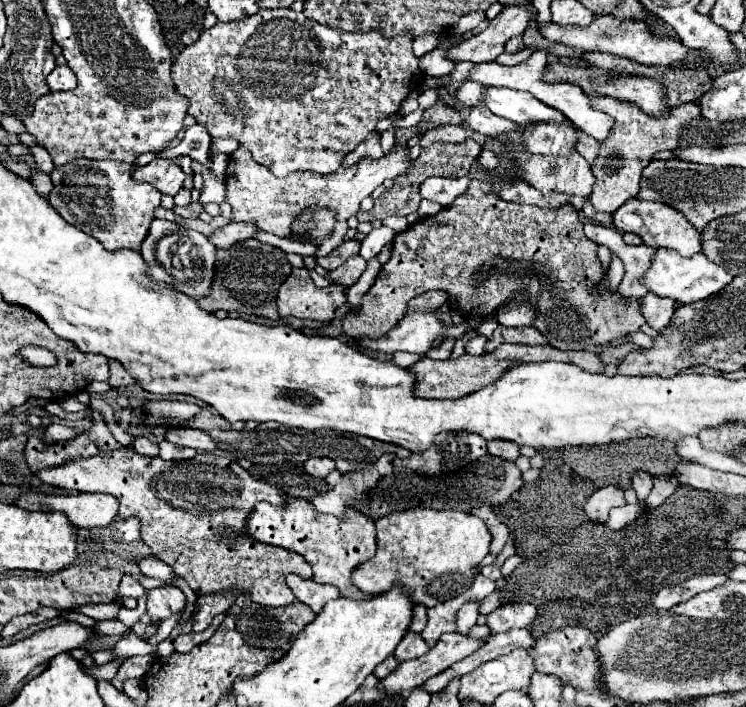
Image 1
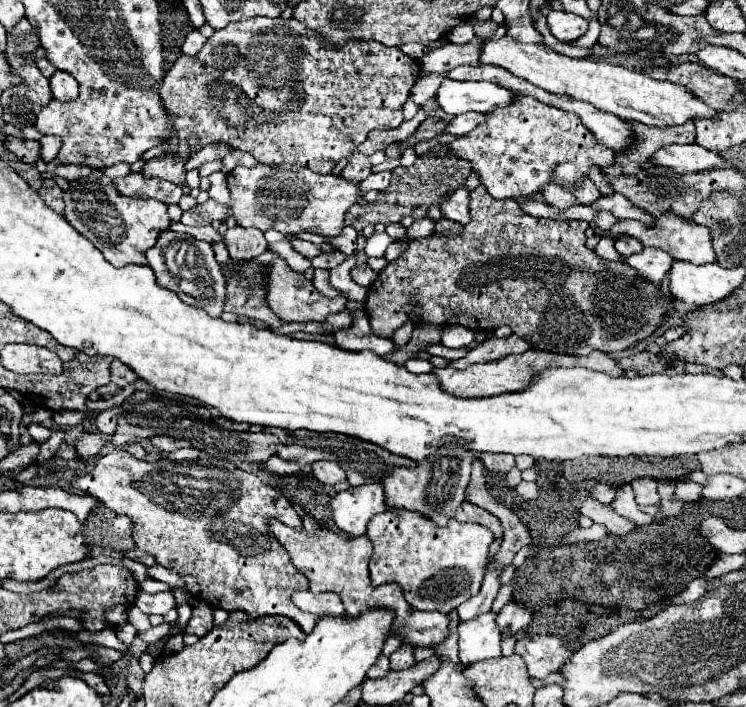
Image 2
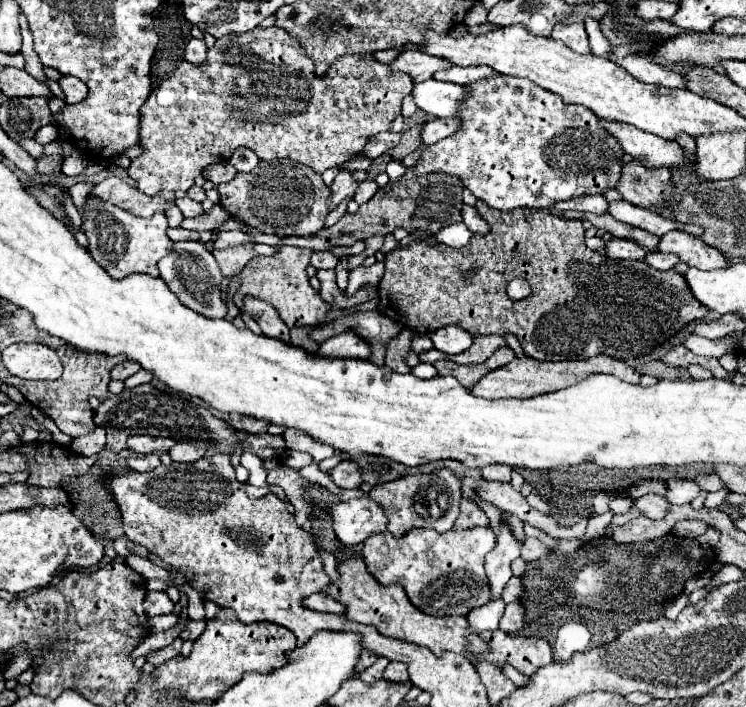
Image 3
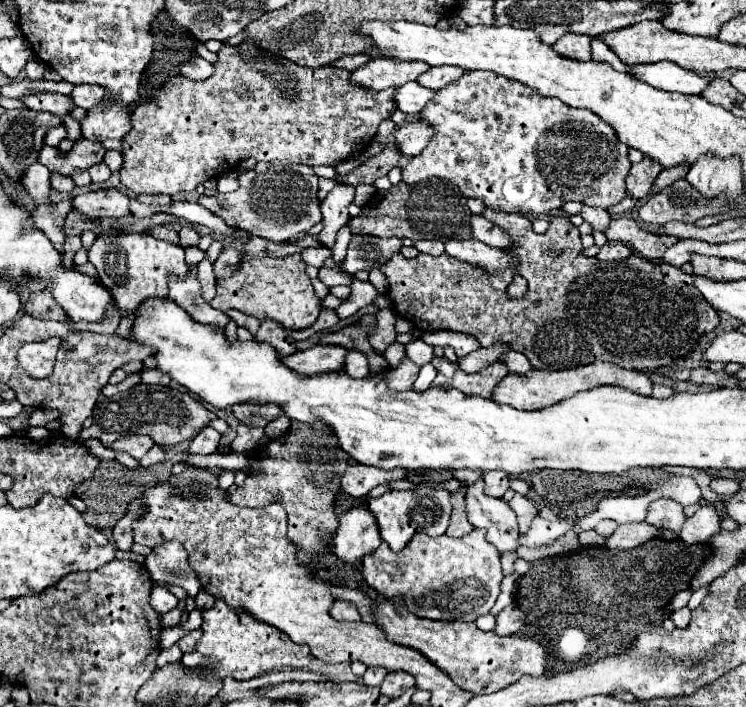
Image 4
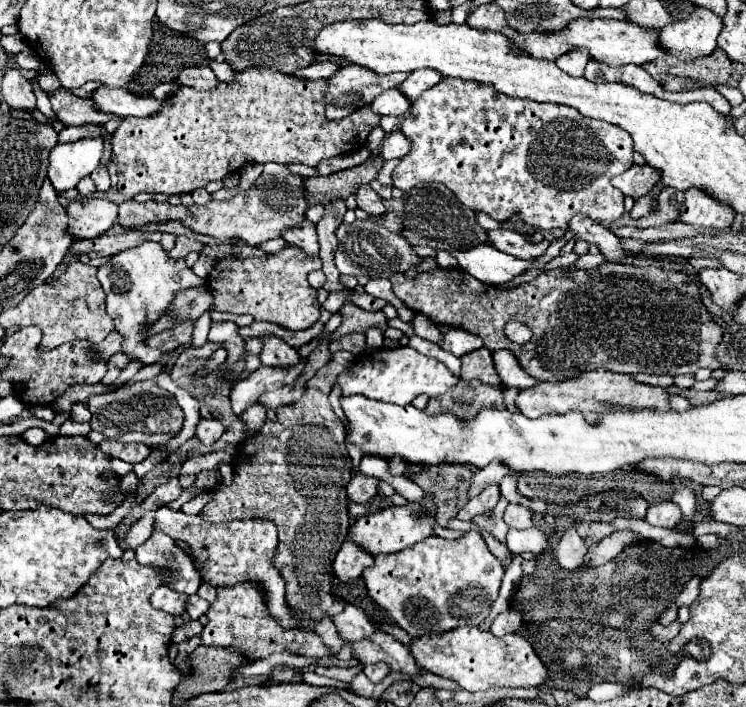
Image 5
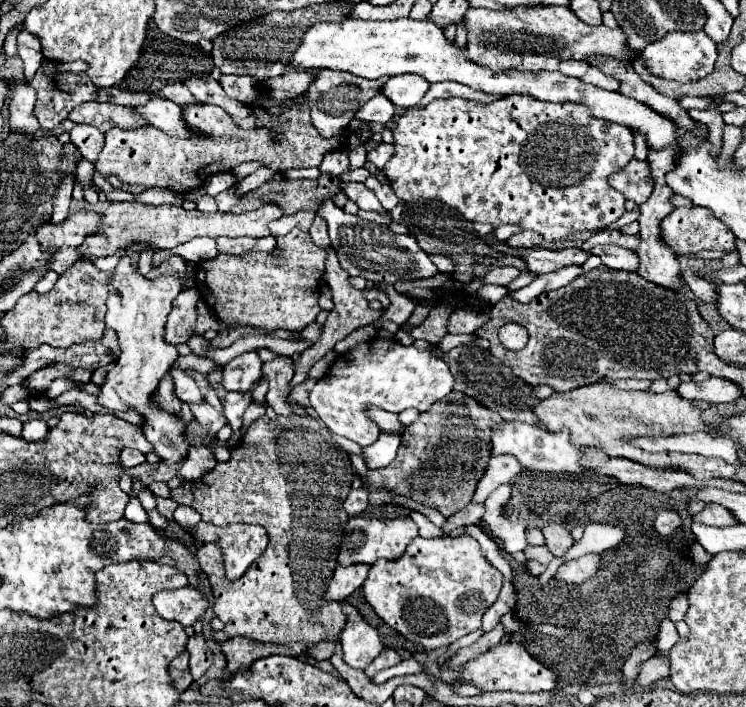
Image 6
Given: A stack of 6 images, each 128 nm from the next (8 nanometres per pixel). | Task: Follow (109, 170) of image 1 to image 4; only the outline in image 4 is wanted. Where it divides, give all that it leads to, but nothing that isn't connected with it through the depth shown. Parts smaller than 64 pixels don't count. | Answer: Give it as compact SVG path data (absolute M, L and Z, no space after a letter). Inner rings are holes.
M114 228L112 236L96 236L88 256L98 270L100 282L112 288L116 308L120 314L134 312L138 304L148 296L166 296L168 274L174 272L178 276L184 276L188 270L184 262L184 248L180 248L178 244L158 240L150 232L126 234Z

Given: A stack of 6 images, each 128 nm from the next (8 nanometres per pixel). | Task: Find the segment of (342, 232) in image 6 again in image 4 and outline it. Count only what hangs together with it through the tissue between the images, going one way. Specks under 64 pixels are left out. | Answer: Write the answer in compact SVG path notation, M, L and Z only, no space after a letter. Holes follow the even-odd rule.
M352 236L344 258L344 270L356 274L358 270L372 270L384 264L388 256L398 252L402 246L400 238L376 238L376 236Z

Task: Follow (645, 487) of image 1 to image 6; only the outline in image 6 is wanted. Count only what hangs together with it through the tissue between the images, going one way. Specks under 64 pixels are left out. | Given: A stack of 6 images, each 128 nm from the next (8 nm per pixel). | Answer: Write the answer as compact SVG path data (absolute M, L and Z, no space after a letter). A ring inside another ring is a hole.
M670 508L662 510L662 512L656 516L656 520L654 520L654 528L658 528L658 532L660 532L662 536L668 536L668 538L676 532L676 528L678 528L680 524L682 524L682 522L680 522L678 512L676 512L676 510L670 510Z

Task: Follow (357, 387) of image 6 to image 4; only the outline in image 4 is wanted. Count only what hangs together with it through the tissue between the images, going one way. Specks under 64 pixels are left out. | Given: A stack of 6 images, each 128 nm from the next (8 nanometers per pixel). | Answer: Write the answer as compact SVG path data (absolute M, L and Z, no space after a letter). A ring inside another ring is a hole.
M406 358L398 368L388 368L384 372L384 376L388 378L388 384L392 390L408 390L408 388L412 388L414 380L418 378L418 370L420 368Z

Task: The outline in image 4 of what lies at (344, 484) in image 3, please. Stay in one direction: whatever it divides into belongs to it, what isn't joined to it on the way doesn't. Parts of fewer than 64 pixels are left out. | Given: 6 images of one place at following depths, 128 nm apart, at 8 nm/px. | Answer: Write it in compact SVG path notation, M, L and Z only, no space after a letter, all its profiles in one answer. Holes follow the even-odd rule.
M350 464L340 480L342 490L354 498L362 498L368 496L368 492L378 486L378 484L386 484L392 480L402 480L408 472L402 468L396 470L380 470L380 468L372 468L372 466L364 466L364 464Z

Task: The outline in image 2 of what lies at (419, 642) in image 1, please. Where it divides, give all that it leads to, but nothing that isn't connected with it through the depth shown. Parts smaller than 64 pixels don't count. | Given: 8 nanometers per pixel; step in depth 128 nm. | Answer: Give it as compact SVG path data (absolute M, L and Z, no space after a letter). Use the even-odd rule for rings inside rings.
M402 644L394 654L390 654L390 668L404 670L404 668L410 668L412 664L416 664L414 650L416 650L414 644Z

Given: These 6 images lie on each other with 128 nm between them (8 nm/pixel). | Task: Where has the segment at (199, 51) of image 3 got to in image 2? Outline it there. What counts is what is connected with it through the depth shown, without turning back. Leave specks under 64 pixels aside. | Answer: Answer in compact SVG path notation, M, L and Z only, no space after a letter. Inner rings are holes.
M192 30L192 32L186 34L186 40L184 40L184 44L182 44L182 52L194 56L194 54L204 46L204 42L206 42L206 38L204 38L198 30Z

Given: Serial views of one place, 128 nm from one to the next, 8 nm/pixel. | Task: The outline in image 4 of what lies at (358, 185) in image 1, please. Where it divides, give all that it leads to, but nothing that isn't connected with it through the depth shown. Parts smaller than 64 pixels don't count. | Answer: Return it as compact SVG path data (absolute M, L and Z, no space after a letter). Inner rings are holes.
M284 160L258 162L254 170L238 174L238 190L216 196L202 194L198 202L216 216L224 218L228 226L248 230L252 236L274 242L286 242L308 232L320 216L318 176L310 166L284 164Z

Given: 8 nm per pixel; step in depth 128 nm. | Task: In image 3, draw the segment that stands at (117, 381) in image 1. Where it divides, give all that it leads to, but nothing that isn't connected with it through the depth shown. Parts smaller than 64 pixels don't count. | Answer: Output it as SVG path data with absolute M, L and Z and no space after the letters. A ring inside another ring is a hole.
M126 360L126 362L120 362L120 364L110 372L110 376L112 376L112 380L126 380L126 378L130 378L132 374L136 374L138 370L140 370L140 366L138 366L136 362Z

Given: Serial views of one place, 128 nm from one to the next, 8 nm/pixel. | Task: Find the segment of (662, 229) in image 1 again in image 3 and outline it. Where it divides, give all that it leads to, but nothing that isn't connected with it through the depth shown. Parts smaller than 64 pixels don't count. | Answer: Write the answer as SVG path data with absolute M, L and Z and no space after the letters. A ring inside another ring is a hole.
M672 230L664 234L658 242L660 252L672 252L688 266L700 268L700 270L716 270L726 268L728 260L712 246L704 244L698 236L692 236L682 230Z

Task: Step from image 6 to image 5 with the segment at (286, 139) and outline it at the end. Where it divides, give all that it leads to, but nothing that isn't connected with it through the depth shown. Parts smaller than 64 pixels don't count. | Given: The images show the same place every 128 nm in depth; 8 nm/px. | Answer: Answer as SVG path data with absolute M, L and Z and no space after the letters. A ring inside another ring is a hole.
M246 68L234 70L234 82L218 82L214 90L196 90L180 86L176 94L168 96L160 110L146 118L126 116L112 134L112 148L118 164L118 190L126 196L140 192L182 194L210 180L222 180L248 162L280 162L280 164L308 164L318 166L324 158L354 152L366 146L366 138L380 124L380 114L372 112L370 104L354 110L346 118L326 118L326 90L328 80L304 80L276 68Z

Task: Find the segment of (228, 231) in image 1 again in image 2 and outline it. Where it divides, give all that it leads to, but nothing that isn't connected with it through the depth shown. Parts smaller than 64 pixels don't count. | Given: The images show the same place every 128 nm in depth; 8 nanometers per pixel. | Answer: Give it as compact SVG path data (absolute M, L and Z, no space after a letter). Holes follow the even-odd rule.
M176 222L176 224L172 224L170 226L172 230L176 230L176 232L184 232L184 234L190 234L190 236L194 236L194 238L198 238L198 240L206 240L206 242L222 242L224 240L224 236L216 230L216 228L212 228L210 224L208 226L198 226L198 228L190 228L190 226L184 226L182 222Z

